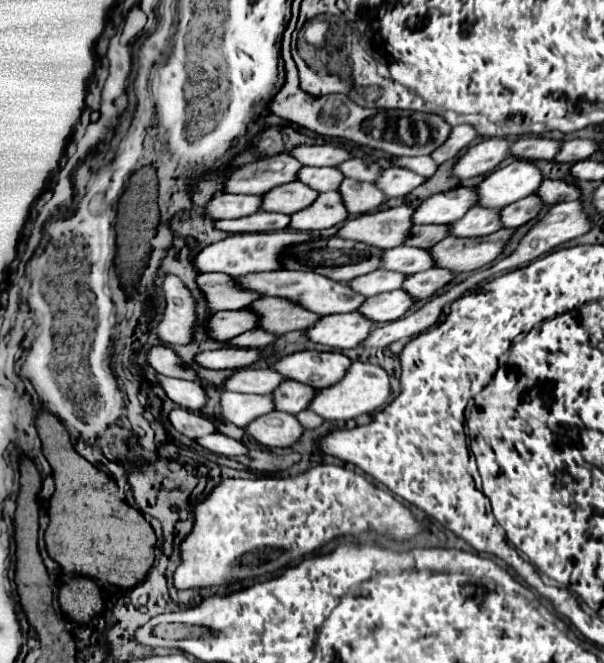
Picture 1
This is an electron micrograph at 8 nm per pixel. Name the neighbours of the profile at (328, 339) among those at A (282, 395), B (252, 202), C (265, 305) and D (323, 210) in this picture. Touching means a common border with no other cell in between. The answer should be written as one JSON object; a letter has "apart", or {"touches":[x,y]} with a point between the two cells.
{"A":"apart","B":"apart","C":{"touches":[312,323]},"D":"apart"}

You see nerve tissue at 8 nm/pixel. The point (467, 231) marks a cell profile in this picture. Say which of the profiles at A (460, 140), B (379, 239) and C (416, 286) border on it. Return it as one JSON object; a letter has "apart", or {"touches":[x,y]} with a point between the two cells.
{"A":"apart","B":"apart","C":"apart"}

